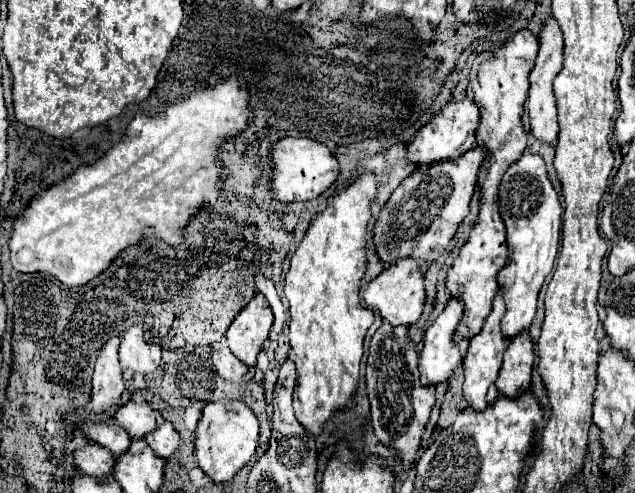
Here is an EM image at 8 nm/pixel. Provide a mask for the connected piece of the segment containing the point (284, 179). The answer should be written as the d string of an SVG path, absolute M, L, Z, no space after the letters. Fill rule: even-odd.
M282 137L270 147L270 193L280 203L308 201L324 193L338 177L338 163L328 147L306 137Z

